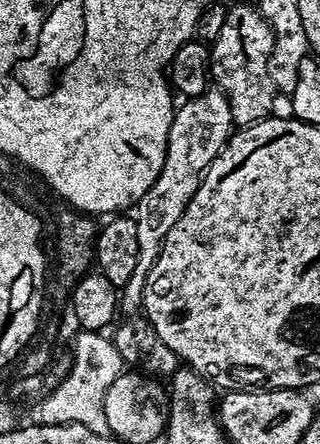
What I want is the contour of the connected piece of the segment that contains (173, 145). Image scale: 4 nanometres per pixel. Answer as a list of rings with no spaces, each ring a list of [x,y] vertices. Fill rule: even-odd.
[[[206,88],[199,96],[185,98],[182,103],[182,106],[180,103],[173,111],[163,168],[155,184],[151,184],[151,188],[143,192],[131,214],[135,220],[135,232],[139,236],[139,256],[135,270],[119,290],[120,309],[129,316],[136,315],[142,309],[145,301],[145,277],[159,256],[167,232],[175,228],[179,216],[183,216],[187,204],[195,196],[205,169],[213,163],[215,156],[235,130],[227,98],[221,90]]]

